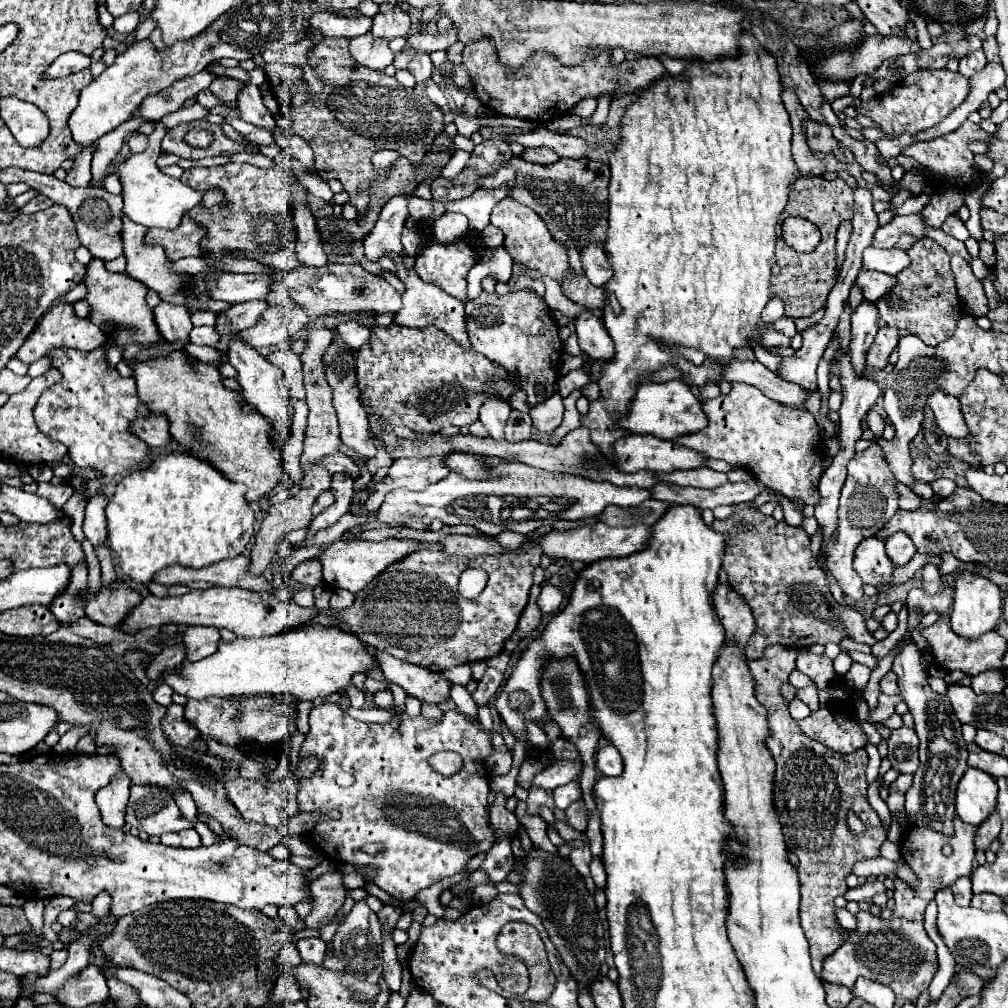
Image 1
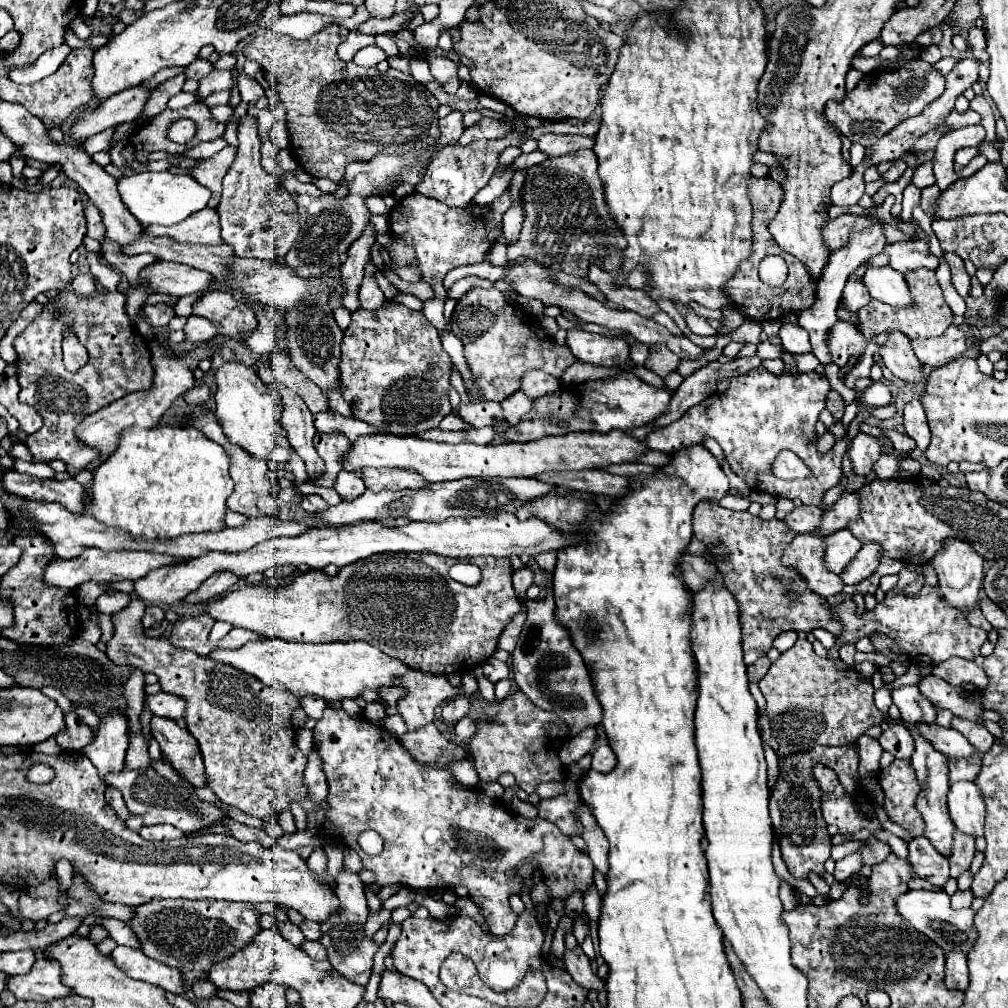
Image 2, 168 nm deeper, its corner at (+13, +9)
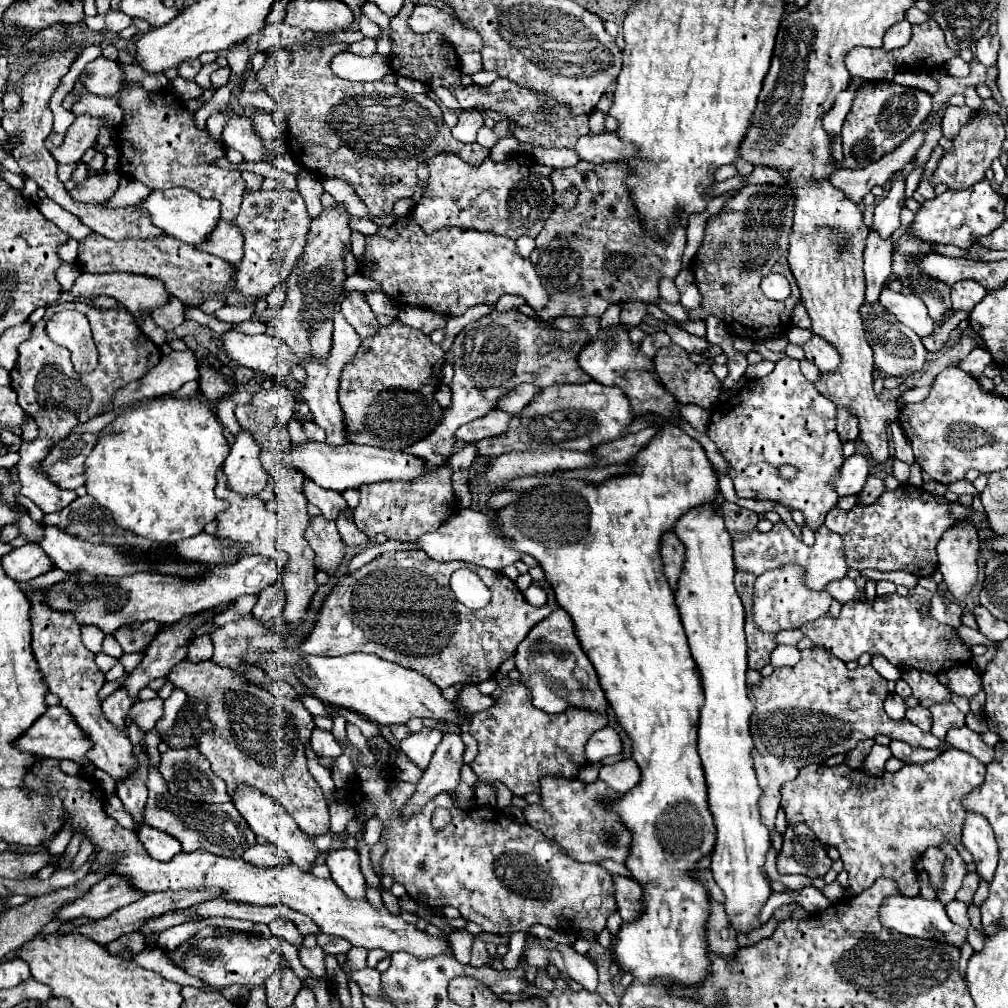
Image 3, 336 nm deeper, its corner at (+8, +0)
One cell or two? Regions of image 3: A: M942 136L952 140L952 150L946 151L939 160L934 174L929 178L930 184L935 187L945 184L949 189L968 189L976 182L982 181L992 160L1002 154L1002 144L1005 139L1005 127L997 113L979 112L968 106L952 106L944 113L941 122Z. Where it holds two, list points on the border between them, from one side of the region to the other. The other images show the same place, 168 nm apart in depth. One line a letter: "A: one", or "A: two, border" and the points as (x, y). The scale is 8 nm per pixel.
A: two, border (975, 112), (969, 122), (959, 130), (952, 141)

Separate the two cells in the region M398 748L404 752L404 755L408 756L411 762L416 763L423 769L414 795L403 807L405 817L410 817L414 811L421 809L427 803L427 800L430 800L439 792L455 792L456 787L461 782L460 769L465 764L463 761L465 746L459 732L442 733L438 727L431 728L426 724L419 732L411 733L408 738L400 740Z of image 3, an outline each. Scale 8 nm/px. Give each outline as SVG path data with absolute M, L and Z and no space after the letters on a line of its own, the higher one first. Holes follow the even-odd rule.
M426 724L419 732L411 733L408 738L400 740L398 748L408 756L411 762L416 763L421 769L425 769L438 744L442 741L442 737L443 733L438 727L431 728Z
M459 732L443 733L428 767L417 783L416 791L403 807L405 817L422 808L427 800L439 792L455 792L461 782L460 769L463 768L465 746Z

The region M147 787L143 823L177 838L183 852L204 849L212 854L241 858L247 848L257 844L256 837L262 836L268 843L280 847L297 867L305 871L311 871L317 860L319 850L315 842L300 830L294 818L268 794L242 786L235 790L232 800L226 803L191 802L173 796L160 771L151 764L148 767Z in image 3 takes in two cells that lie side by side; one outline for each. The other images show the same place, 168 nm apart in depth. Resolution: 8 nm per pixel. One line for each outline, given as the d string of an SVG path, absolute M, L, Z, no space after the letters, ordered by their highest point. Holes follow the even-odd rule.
M151 764L148 767L147 787L143 823L177 838L183 852L204 849L212 854L241 858L247 848L257 844L257 836L250 830L232 800L226 803L203 803L177 798L169 792L168 783L160 775L160 771Z
M249 786L236 789L232 801L255 836L262 836L268 843L276 844L276 847L280 847L297 867L305 871L311 871L311 867L315 864L319 855L319 850L315 846L315 842L300 830L294 818L280 804L268 794L263 794L263 792Z

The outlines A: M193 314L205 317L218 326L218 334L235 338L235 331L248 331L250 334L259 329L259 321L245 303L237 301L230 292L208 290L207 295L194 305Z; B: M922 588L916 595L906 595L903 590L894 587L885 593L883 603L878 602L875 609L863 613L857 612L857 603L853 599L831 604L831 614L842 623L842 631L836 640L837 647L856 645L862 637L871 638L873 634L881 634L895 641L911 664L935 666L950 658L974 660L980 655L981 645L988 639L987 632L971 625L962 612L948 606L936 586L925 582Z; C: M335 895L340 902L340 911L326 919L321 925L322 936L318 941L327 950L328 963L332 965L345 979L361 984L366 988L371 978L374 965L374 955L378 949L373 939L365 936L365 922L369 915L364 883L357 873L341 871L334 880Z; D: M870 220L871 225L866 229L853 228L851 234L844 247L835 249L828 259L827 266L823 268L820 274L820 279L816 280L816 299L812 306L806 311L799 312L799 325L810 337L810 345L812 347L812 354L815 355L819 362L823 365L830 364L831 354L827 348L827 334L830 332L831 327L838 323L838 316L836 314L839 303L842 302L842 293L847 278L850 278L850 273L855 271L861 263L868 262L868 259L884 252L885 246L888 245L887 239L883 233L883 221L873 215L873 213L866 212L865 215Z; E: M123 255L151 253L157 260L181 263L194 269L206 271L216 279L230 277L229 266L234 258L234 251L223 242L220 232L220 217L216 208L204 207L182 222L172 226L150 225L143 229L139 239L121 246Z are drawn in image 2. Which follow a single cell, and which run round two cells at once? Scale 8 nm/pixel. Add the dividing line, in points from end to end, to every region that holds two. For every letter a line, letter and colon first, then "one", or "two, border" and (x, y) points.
A: one
B: one
C: one
D: one
E: two, border (145, 229), (150, 234), (165, 235), (174, 238), (178, 242), (209, 245), (223, 242)

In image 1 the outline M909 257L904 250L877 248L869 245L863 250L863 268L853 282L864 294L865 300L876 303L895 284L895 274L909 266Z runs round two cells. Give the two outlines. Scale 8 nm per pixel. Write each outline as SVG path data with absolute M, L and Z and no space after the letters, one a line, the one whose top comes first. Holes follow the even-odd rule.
M869 245L863 250L863 268L865 270L883 272L895 276L909 266L909 257L904 250L893 248L877 248Z
M862 268L856 275L853 285L862 290L865 300L876 303L888 289L892 288L895 281L895 276Z

